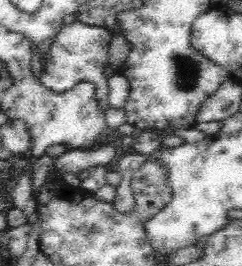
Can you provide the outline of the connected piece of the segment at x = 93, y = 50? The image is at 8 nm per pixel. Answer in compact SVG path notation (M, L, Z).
M79 21L64 25L56 35L50 47L50 53L42 57L41 83L56 93L70 91L86 81L94 83L97 88L97 104L105 112L109 109L109 78L106 77L106 69L109 66L108 47L113 36L114 32L104 26L86 25Z

